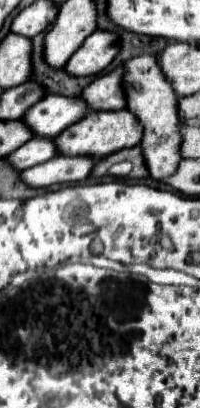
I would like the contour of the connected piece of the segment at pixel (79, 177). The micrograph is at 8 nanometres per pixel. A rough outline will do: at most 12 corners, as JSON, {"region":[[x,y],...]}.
{"region":[[54,155],[22,171],[32,189],[78,183],[94,159]]}

